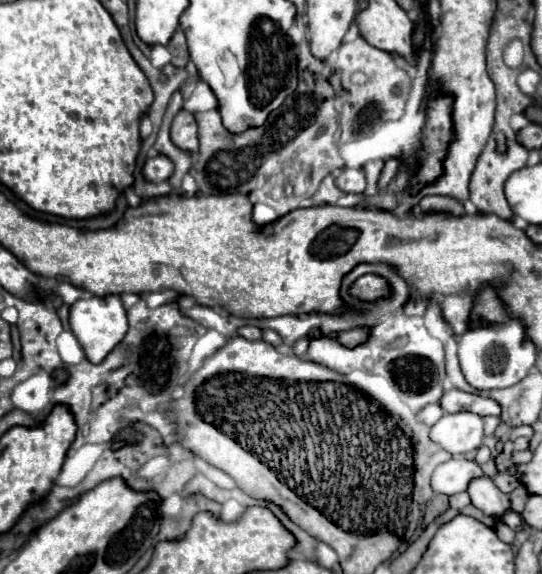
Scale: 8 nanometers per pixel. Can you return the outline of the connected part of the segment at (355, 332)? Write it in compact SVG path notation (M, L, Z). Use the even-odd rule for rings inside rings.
M363 326L363 328L345 330L345 332L335 332L335 334L331 334L331 338L337 338L339 344L343 344L345 348L355 348L355 346L367 342L369 334L371 334L371 330L367 326Z

